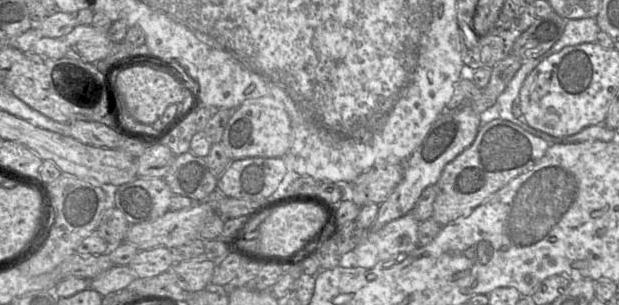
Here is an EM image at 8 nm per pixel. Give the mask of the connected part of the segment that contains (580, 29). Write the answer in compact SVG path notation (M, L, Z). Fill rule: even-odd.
M595 18L568 20L560 39L542 56L542 61L563 48L595 41L600 28Z

